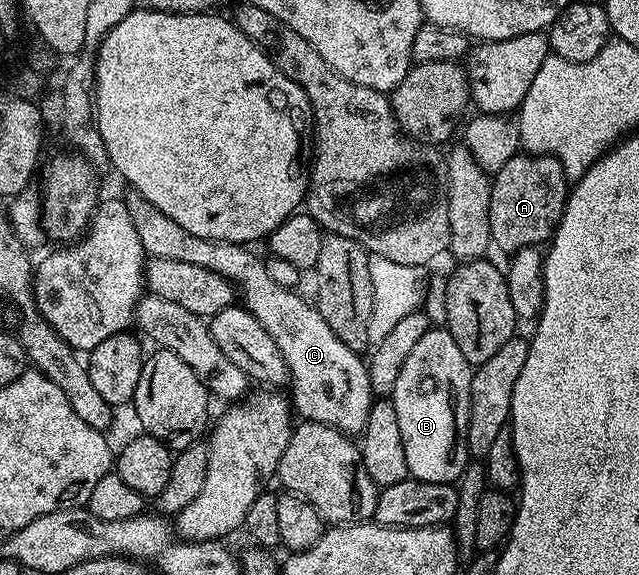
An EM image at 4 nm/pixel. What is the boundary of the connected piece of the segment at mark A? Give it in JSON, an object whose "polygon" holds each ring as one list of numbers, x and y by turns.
{"polygon":[[516,154,494,173,489,198,489,230,494,247,504,254,522,248,543,246,555,235,555,228,567,205,569,181,555,156]]}

